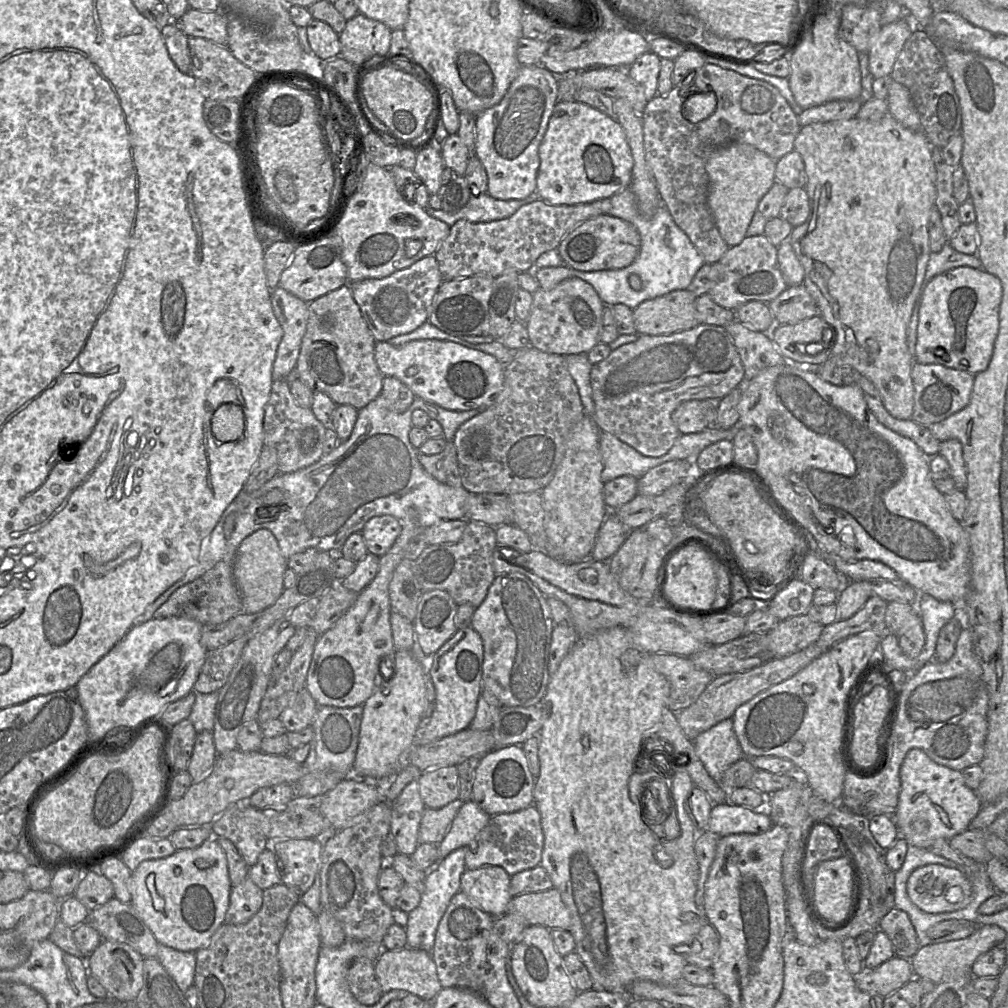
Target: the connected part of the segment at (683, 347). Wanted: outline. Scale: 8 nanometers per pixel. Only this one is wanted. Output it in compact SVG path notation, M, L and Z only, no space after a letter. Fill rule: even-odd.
M698 324L672 334L638 335L634 342L612 350L604 360L594 364L590 380L595 406L593 420L599 429L613 434L644 456L660 457L673 447L681 435L672 420L672 413L681 403L720 400L733 389L744 386L745 374L740 355L725 328Z

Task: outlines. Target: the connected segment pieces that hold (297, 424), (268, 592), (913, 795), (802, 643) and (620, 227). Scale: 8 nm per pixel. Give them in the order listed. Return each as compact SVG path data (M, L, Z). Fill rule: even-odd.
M286 379L273 380L269 400L264 409L263 444L276 449L278 473L291 473L317 462L324 455L326 428L310 408L301 407L296 403Z
M259 529L247 536L239 545L233 564L233 577L240 593L242 613L257 613L274 604L285 589L283 576L286 569L287 559L269 530Z
M908 751L900 769L901 789L893 819L899 834L919 848L929 849L937 838L949 840L967 830L983 803L977 792L969 788L961 771L933 761L924 751Z
M807 614L794 616L784 621L780 621L777 626L767 632L770 651L773 653L773 658L789 656L816 643L823 629L823 625L813 621Z
M601 214L574 227L556 248L563 265L579 271L620 269L633 262L639 253L640 236L636 228L618 217Z

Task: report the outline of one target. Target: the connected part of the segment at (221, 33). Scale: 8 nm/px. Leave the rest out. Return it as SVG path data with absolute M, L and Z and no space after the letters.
M189 8L179 19L172 21L175 21L176 25L187 36L202 37L221 46L227 46L227 15L225 15L224 11L204 11Z

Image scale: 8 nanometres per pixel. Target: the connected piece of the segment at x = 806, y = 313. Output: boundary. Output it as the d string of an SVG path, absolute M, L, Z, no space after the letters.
M803 285L788 286L777 298L768 303L768 307L778 325L795 324L820 316L819 307Z

